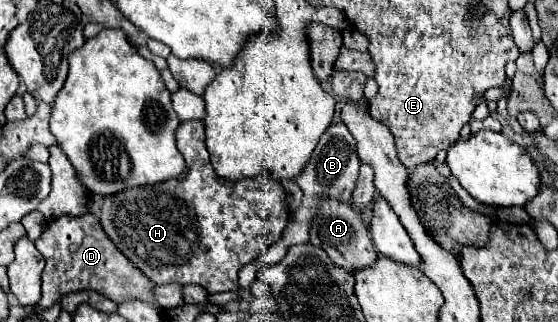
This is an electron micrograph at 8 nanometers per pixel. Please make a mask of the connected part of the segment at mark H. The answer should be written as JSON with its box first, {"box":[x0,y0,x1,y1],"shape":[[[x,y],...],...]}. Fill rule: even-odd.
{"box":[99,121,289,293],"shape":[[[181,121],[175,139],[177,149],[185,157],[187,171],[179,179],[169,179],[157,183],[155,187],[131,187],[131,191],[119,191],[119,195],[105,195],[99,215],[103,231],[115,247],[119,247],[119,251],[157,285],[193,283],[201,285],[209,293],[237,291],[239,269],[257,261],[273,243],[281,239],[289,215],[285,191],[279,179],[271,179],[271,175],[259,175],[259,179],[239,179],[239,183],[221,181],[209,161],[203,121]]]}

